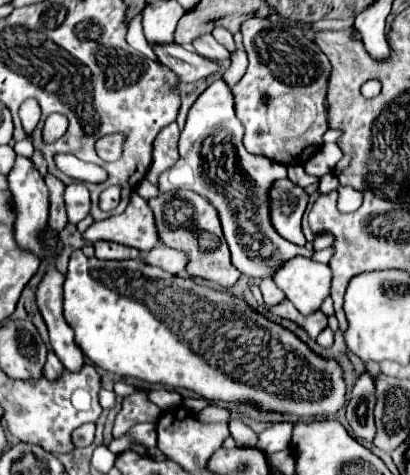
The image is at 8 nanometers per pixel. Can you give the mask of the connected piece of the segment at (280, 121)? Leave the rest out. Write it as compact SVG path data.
M248 19L242 25L242 35L248 53L248 69L246 75L232 87L232 93L236 101L236 115L246 129L244 147L254 155L264 155L284 165L306 163L306 159L322 145L322 135L328 129L324 99L328 91L330 63L302 29L284 23L284 19Z

